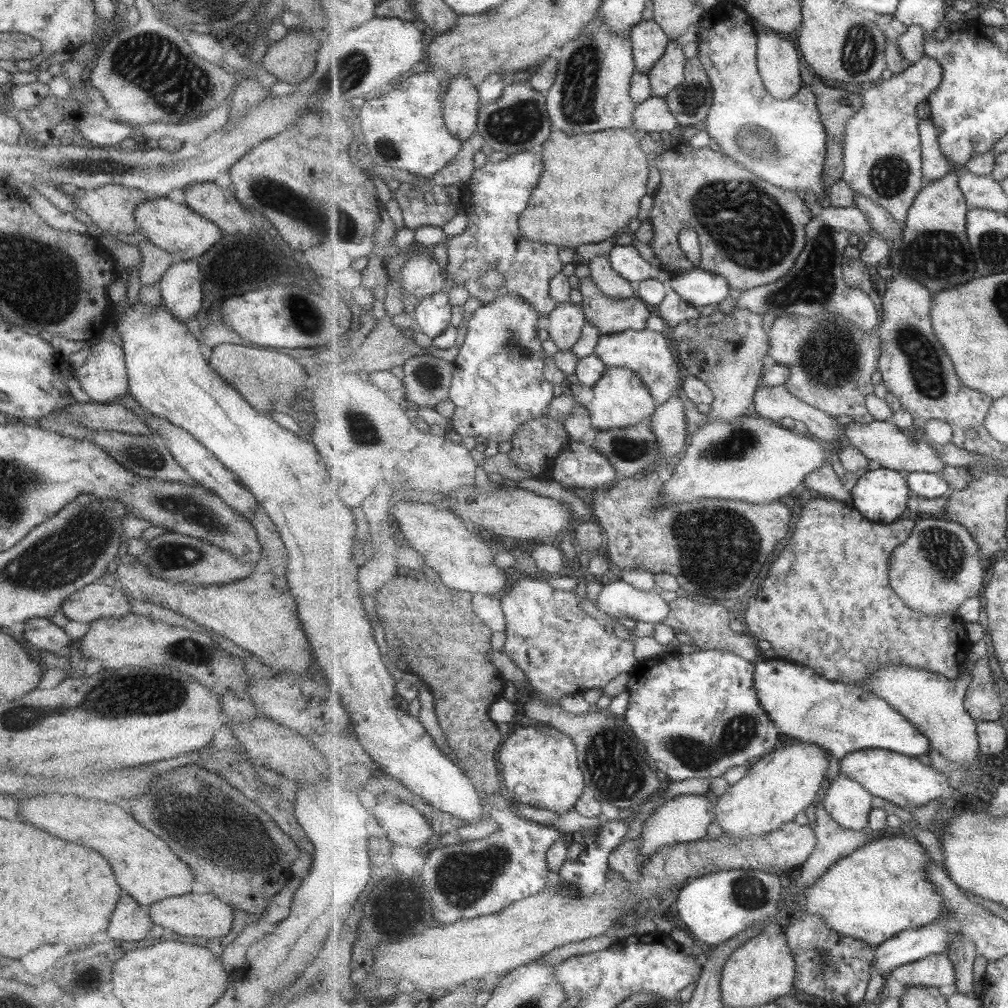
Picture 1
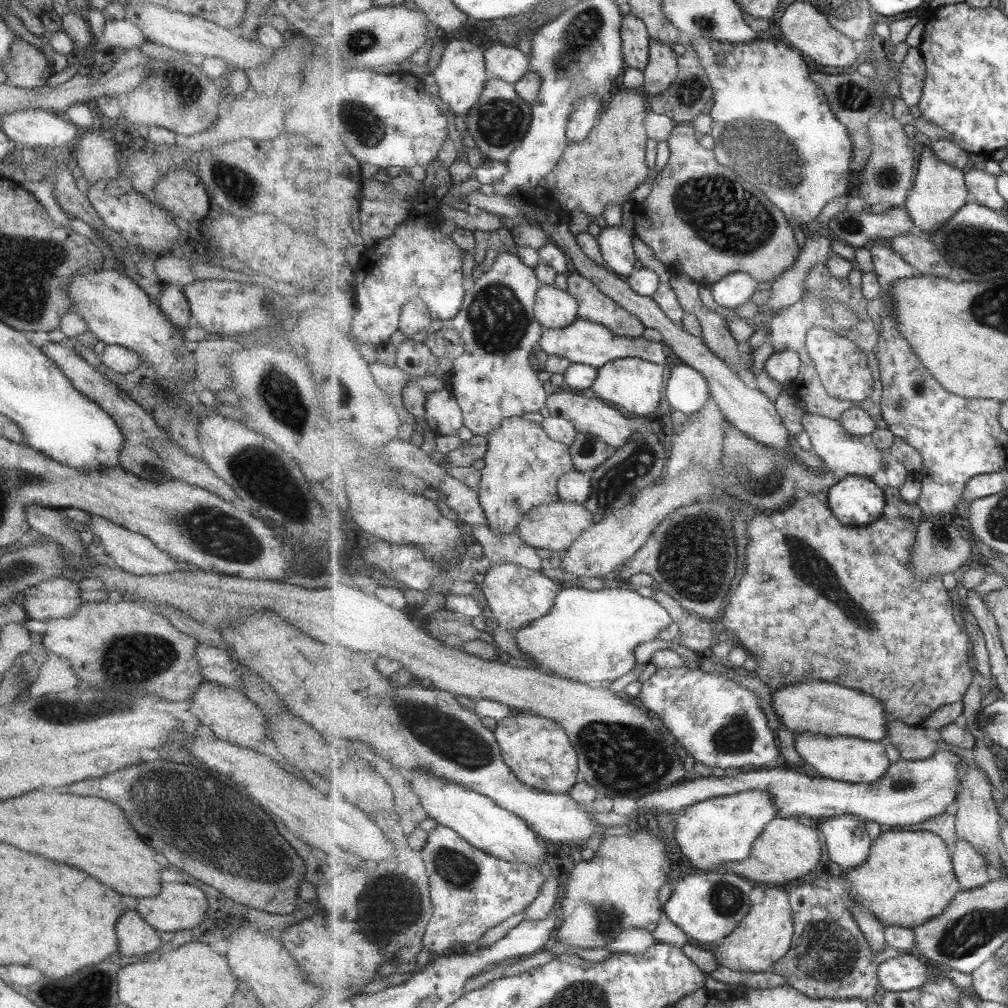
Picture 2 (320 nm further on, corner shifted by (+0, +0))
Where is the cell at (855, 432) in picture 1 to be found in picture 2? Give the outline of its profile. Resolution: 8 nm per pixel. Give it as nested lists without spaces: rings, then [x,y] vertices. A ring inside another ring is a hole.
[[[805,412],[801,416],[801,424],[804,431],[810,436],[814,451],[822,459],[824,470],[836,473],[843,471],[847,476],[870,478],[886,467],[886,462],[884,462],[886,451],[877,450],[873,444],[865,445],[861,436],[849,434],[839,420]]]

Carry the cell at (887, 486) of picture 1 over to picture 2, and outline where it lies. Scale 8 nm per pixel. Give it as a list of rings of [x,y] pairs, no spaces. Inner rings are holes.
[[[847,476],[829,489],[828,506],[845,525],[862,527],[883,517],[885,492],[869,477]]]

